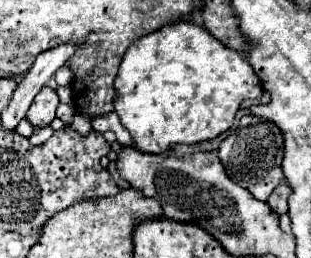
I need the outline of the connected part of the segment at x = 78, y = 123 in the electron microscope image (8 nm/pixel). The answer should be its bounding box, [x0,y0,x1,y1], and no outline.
[70,111,92,133]

